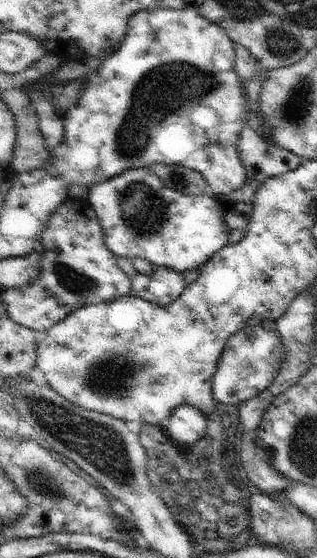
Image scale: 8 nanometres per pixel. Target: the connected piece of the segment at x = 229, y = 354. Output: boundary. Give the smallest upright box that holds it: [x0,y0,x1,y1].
[214,326,286,404]

